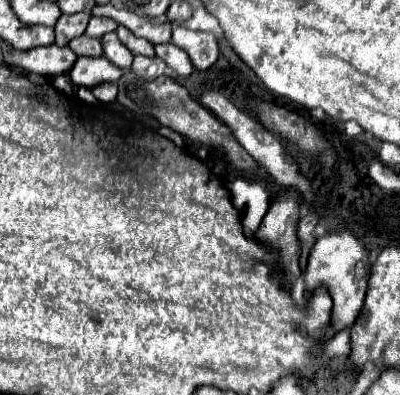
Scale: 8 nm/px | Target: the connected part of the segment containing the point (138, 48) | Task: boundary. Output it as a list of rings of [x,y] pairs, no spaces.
[[[118,25],[116,29],[118,39],[134,53],[134,55],[146,55],[146,57],[154,57],[154,45],[150,45],[146,39],[134,37],[134,33],[130,33],[130,29]]]

